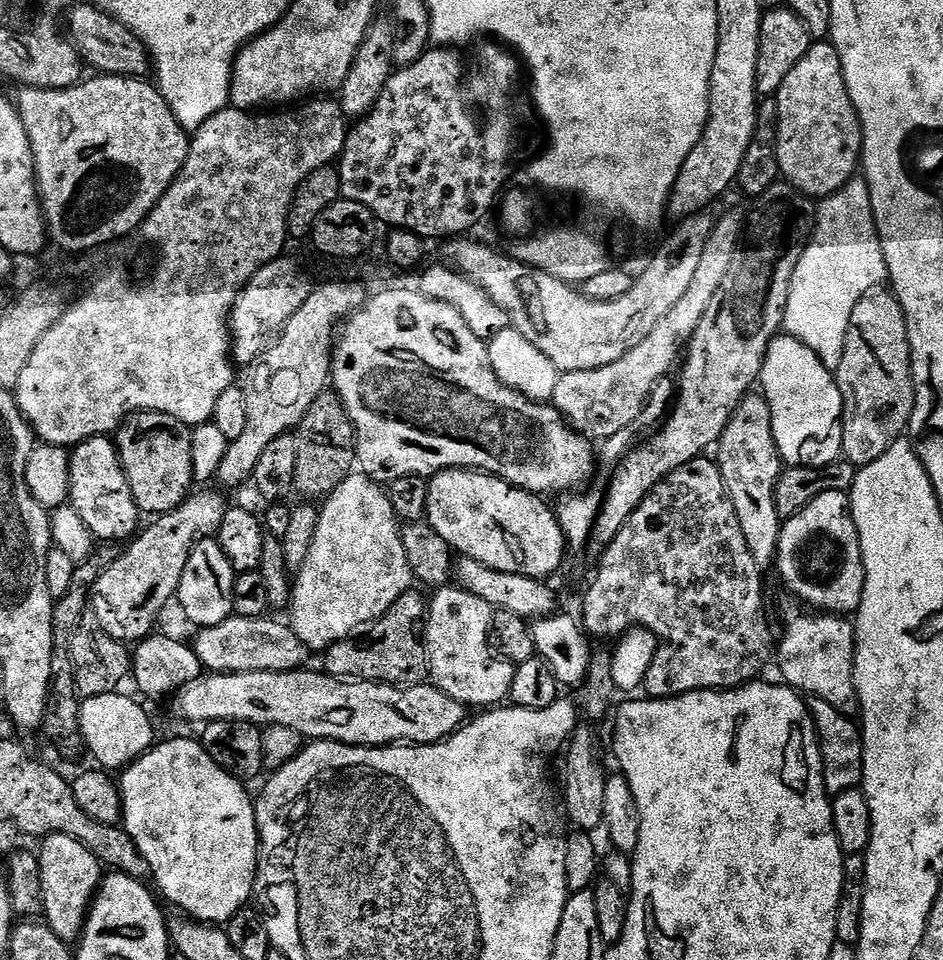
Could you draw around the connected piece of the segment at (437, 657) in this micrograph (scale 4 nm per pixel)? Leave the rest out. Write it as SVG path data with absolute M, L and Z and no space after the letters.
M460 586L437 588L431 595L422 629L431 683L450 698L476 710L503 705L509 699L517 665L500 659L488 645L493 607Z

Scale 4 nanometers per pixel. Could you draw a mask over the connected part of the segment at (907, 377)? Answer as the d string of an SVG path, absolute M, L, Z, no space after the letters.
M873 290L867 292L854 306L848 323L846 334L846 346L842 350L842 362L834 370L836 385L840 387L840 393L844 399L844 414L842 417L842 456L850 464L863 466L882 458L885 450L896 440L901 439L907 433L908 423L912 417L912 408L916 404L916 392L912 389L912 355L910 354L910 342L908 341L908 327L902 306L897 302L895 296L888 290Z

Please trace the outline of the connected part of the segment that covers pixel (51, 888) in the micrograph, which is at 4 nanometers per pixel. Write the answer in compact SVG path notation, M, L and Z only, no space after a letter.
M61 832L43 837L41 844L44 845L38 848L38 855L42 870L43 919L48 928L58 934L58 938L66 942L79 941L88 918L88 909L100 886L102 865L95 854L82 846L82 842Z

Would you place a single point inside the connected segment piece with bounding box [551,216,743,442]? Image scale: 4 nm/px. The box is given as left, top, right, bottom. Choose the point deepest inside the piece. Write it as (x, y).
(598, 403)

